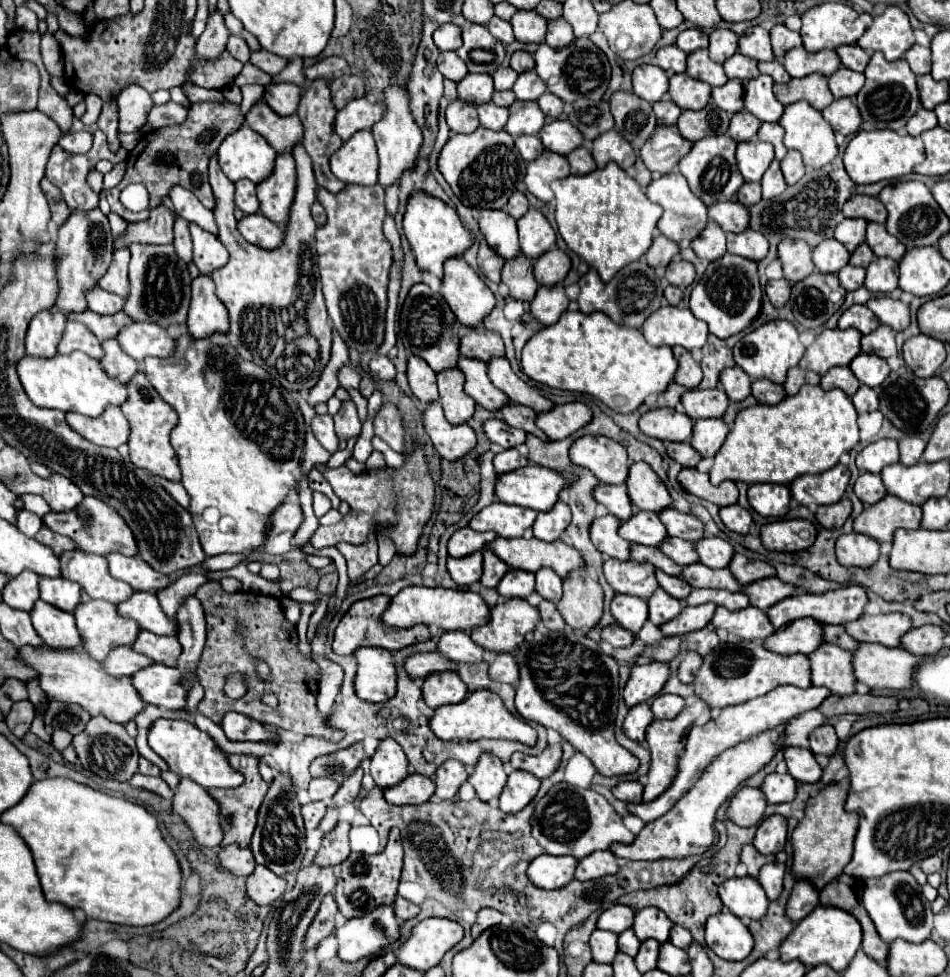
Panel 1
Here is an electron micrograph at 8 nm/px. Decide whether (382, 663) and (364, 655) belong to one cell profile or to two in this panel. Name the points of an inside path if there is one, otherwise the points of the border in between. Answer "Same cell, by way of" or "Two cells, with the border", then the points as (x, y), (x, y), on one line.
Same cell, by way of (373, 662)

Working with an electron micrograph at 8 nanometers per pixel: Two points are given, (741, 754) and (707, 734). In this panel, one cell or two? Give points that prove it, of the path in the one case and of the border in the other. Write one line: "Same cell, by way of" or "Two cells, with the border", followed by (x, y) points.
Two cells, with the border (708, 767), (724, 751), (744, 741), (748, 741), (748, 739), (755, 738), (756, 735), (761, 735)

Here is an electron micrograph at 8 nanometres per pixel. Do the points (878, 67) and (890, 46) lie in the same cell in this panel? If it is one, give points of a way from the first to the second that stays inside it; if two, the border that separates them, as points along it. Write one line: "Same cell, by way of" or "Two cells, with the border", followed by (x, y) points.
Two cells, with the border (871, 54), (874, 54), (875, 52), (883, 53), (884, 57), (888, 61), (896, 61), (896, 59), (903, 58)

